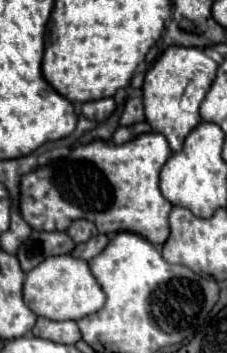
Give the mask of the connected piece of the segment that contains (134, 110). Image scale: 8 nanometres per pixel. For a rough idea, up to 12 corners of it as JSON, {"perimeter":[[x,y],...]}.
{"perimeter":[[142,98],[126,102],[120,126],[132,126],[144,120]]}

